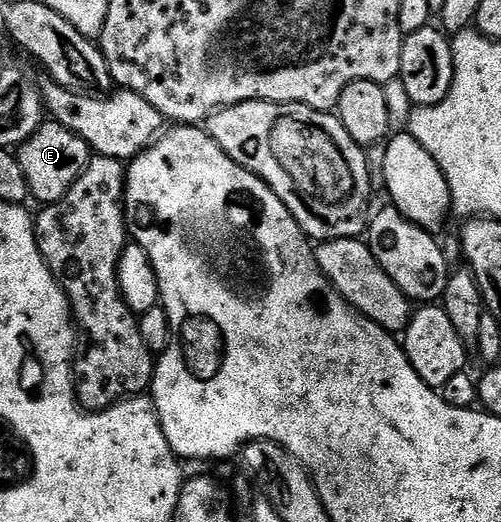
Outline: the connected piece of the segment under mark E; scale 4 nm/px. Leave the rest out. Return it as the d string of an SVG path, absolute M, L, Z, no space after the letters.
M48 119L38 127L38 131L34 131L34 135L30 135L30 139L19 146L18 156L32 197L40 200L41 206L45 206L62 199L62 195L66 195L74 183L78 183L82 171L86 171L94 154L86 139L74 135L74 131L62 127L57 121Z

